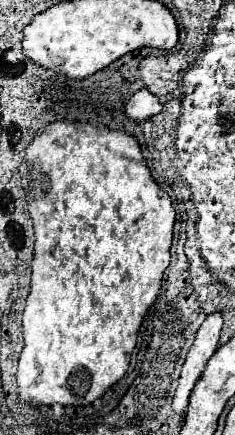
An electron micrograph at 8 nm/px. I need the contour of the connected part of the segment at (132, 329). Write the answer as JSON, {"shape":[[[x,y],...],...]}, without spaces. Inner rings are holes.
{"shape":[[[55,120],[41,129],[39,135],[31,142],[31,146],[25,150],[25,160],[21,164],[21,182],[25,184],[25,192],[29,196],[29,212],[33,220],[33,268],[31,268],[31,288],[29,296],[25,302],[25,310],[21,316],[23,324],[23,338],[25,346],[19,354],[17,360],[17,386],[19,392],[29,404],[37,406],[69,406],[69,404],[91,404],[93,400],[101,398],[115,382],[119,382],[131,360],[131,352],[137,344],[139,328],[143,324],[143,318],[151,304],[159,298],[161,294],[161,282],[163,274],[171,262],[171,244],[173,244],[173,226],[175,226],[175,210],[171,204],[171,198],[167,192],[163,192],[157,182],[151,178],[151,172],[147,168],[147,162],[141,154],[139,144],[123,132],[113,132],[113,130],[97,130],[91,124],[81,124],[73,126],[65,120]]]}

